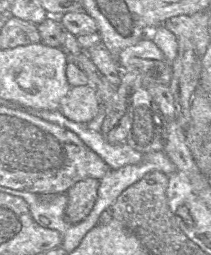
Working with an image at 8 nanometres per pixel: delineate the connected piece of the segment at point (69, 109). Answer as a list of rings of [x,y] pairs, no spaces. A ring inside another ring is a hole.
[[[90,84],[71,87],[59,110],[71,121],[88,124],[99,111],[99,99]]]

